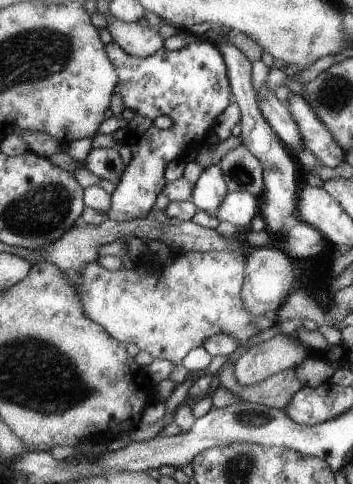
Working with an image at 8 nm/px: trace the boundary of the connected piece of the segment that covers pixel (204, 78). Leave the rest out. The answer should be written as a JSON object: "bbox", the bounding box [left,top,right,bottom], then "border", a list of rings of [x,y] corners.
{"bbox":[107,41,230,223],"border":[[[202,41],[188,44],[186,47],[183,47],[182,49],[179,50],[174,50],[170,51],[167,49],[164,49],[163,47],[160,48],[154,55],[151,56],[146,56],[145,58],[137,58],[134,56],[131,56],[130,54],[127,54],[125,50],[121,48],[118,44],[113,42],[110,42],[107,46],[107,53],[109,57],[114,57],[114,65],[118,65],[118,71],[117,73],[122,73],[122,91],[118,89],[120,95],[122,95],[122,99],[124,101],[124,105],[128,109],[132,109],[132,111],[135,114],[140,114],[141,116],[151,118],[154,120],[156,117],[159,115],[168,115],[168,117],[171,117],[174,126],[171,128],[168,128],[167,130],[161,130],[158,131],[158,128],[154,128],[150,126],[144,133],[141,135],[136,136],[138,138],[138,143],[130,143],[131,146],[131,153],[132,153],[132,158],[130,163],[127,165],[125,170],[123,171],[123,174],[121,175],[121,178],[119,179],[119,182],[117,183],[116,188],[111,194],[111,206],[110,209],[107,211],[107,217],[108,219],[122,223],[122,222],[129,222],[130,220],[143,220],[144,218],[151,217],[150,215],[150,209],[152,207],[156,207],[154,203],[156,203],[156,197],[158,197],[158,194],[160,191],[163,191],[164,183],[167,183],[168,181],[164,181],[164,171],[166,171],[166,165],[170,163],[170,161],[178,161],[180,157],[182,157],[182,151],[184,149],[189,149],[189,147],[192,147],[192,145],[195,145],[195,150],[196,143],[200,143],[202,139],[204,139],[204,135],[214,127],[214,123],[216,123],[216,117],[230,105],[230,81],[229,81],[229,75],[226,75],[226,66],[224,65],[224,60],[222,59],[222,53],[218,53],[218,48],[216,43],[212,41]]]}

